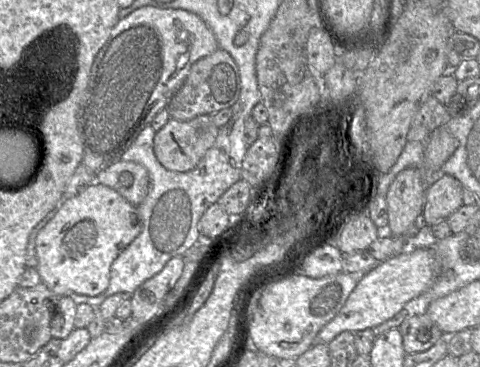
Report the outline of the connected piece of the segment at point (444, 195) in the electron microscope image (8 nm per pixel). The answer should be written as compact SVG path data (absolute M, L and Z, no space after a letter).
M439 174L428 185L421 223L433 226L463 205L463 186L451 175Z

